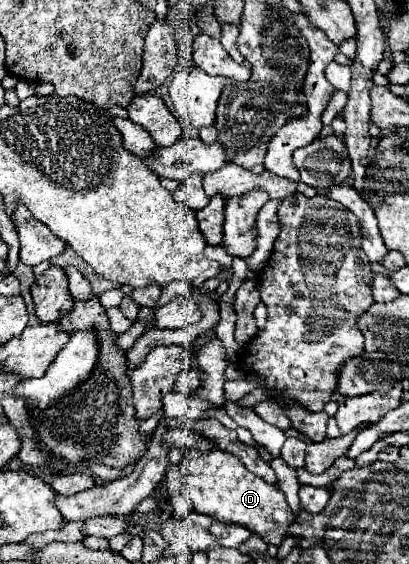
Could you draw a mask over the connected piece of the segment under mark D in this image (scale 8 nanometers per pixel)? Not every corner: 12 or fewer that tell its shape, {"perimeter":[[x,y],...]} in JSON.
{"perimeter":[[187,449],[198,513],[280,545],[286,495],[232,453]]}

